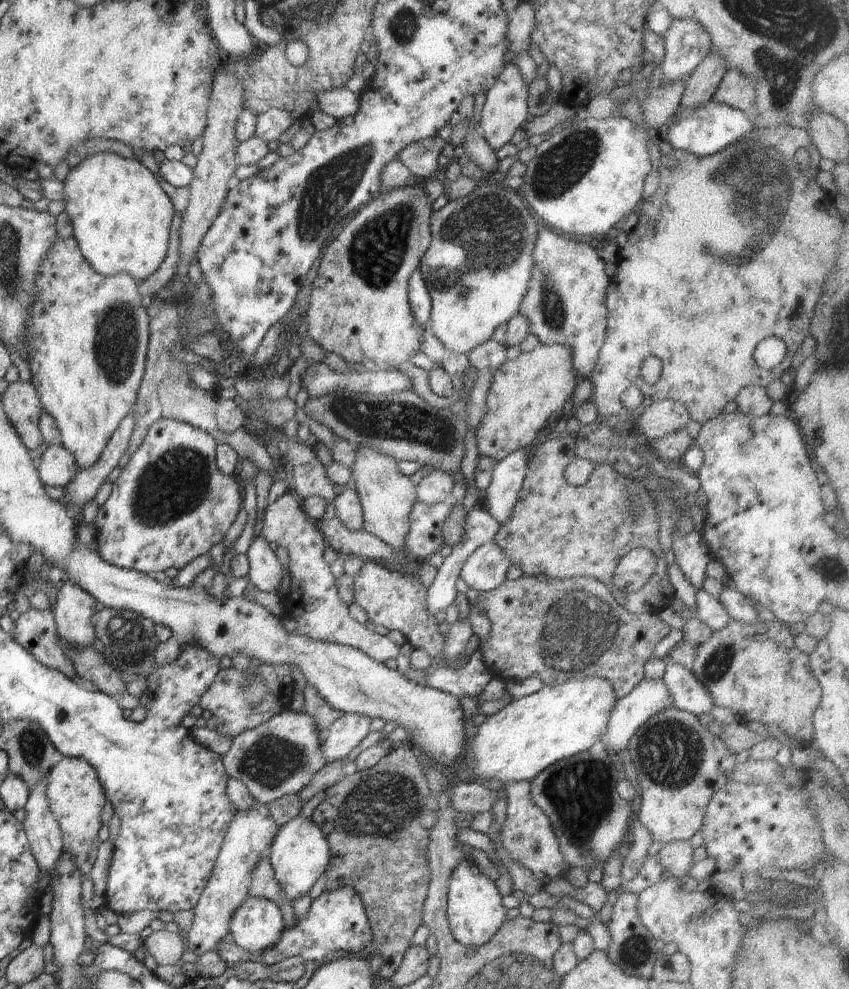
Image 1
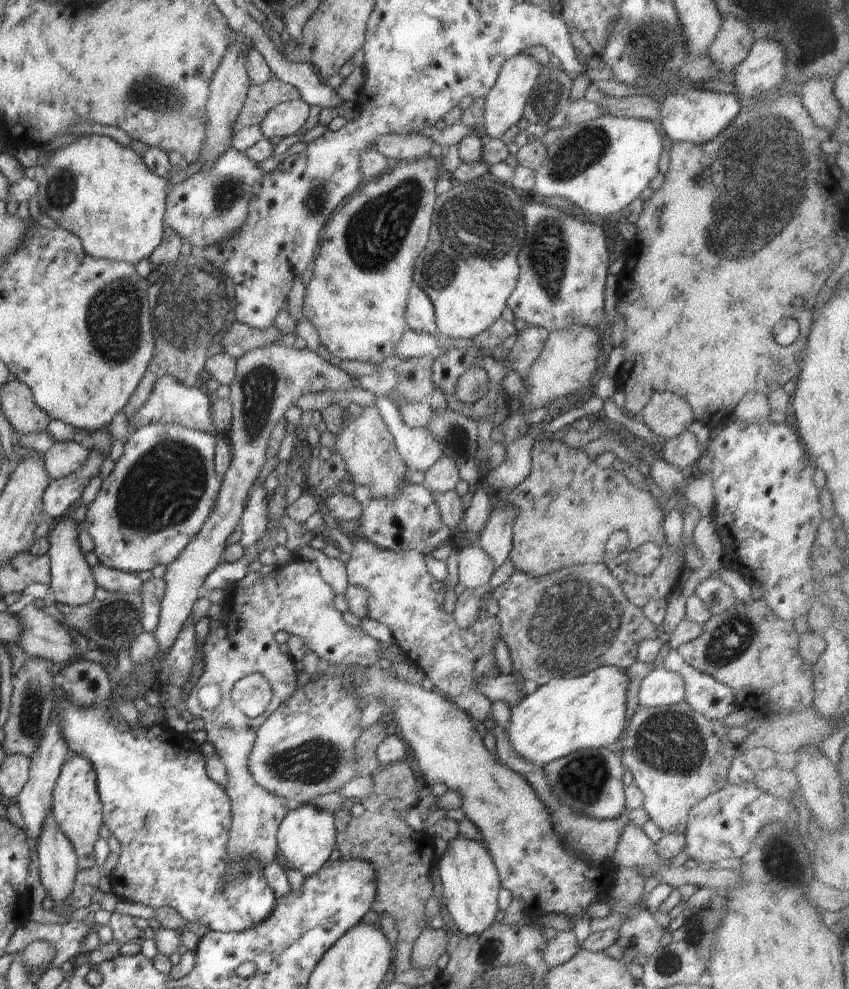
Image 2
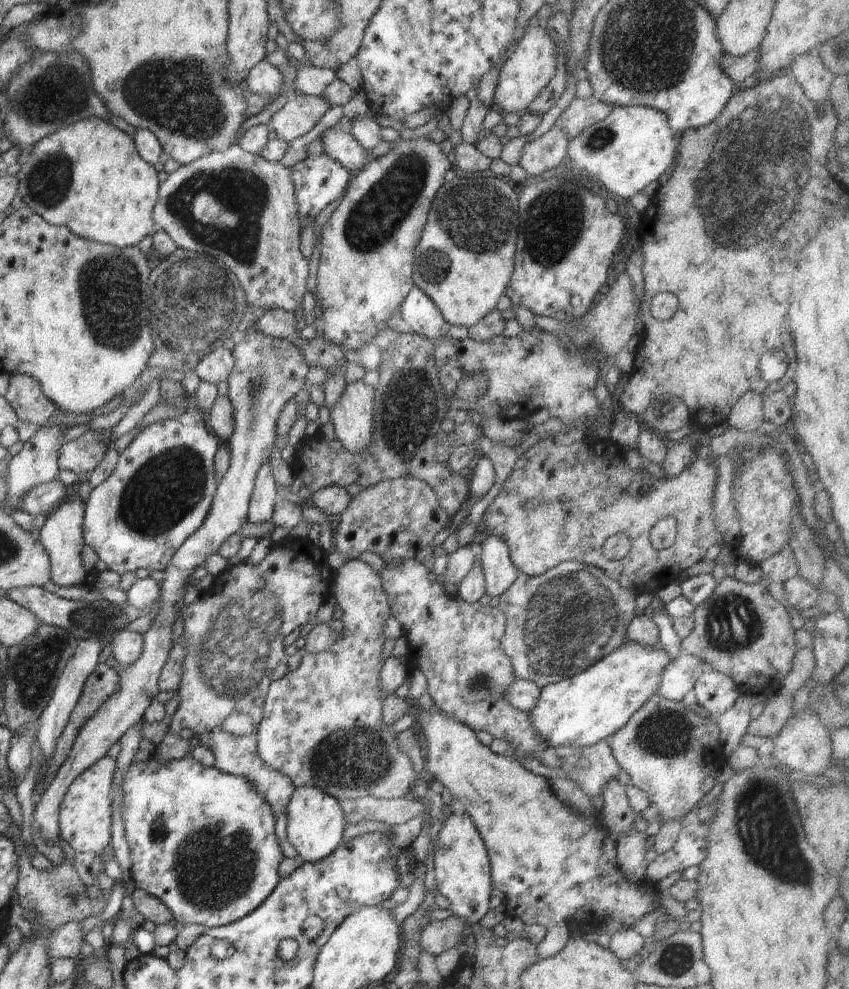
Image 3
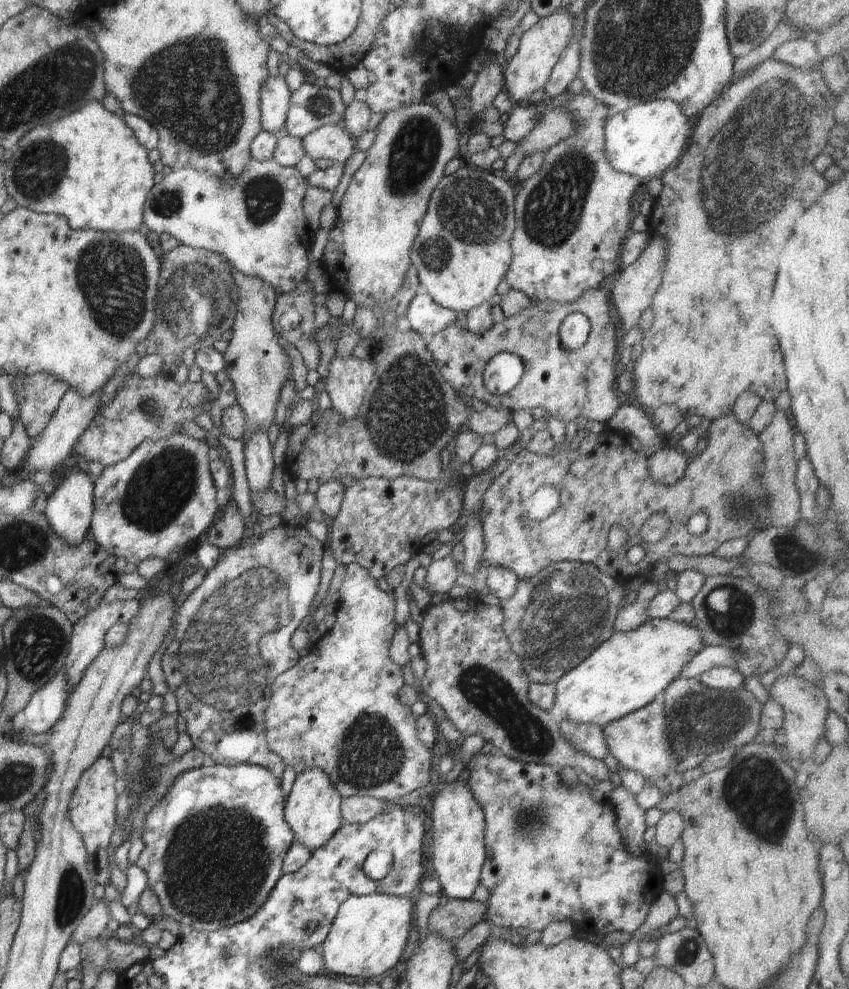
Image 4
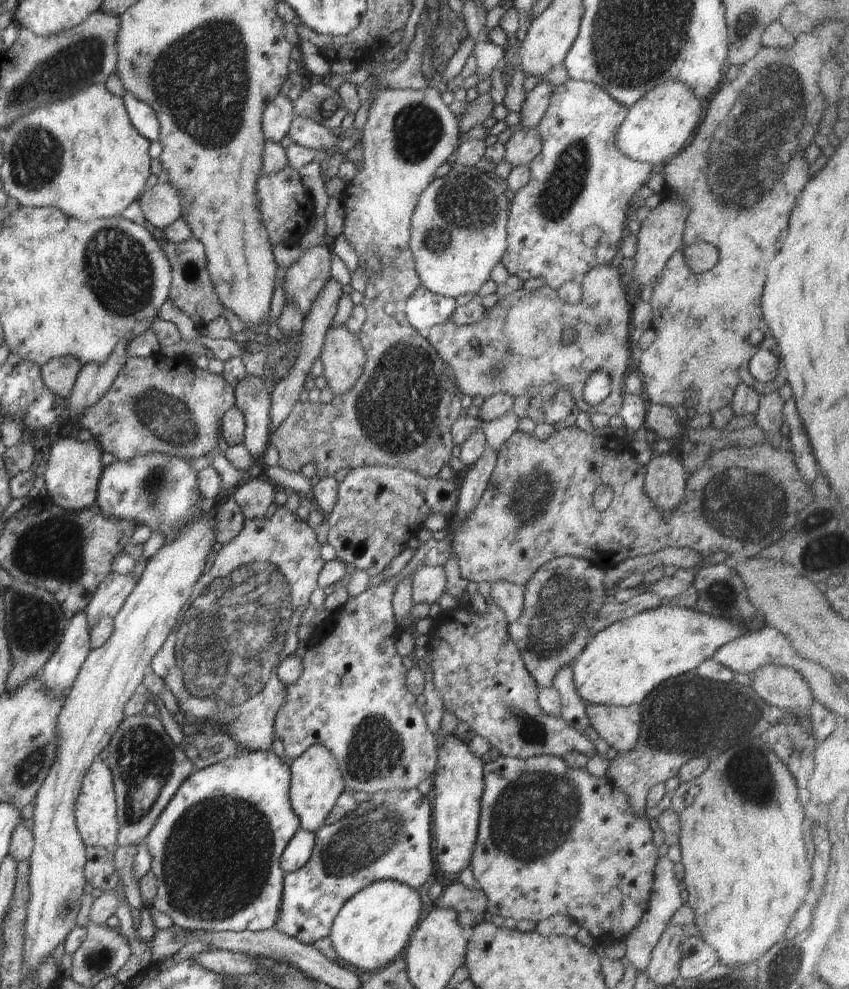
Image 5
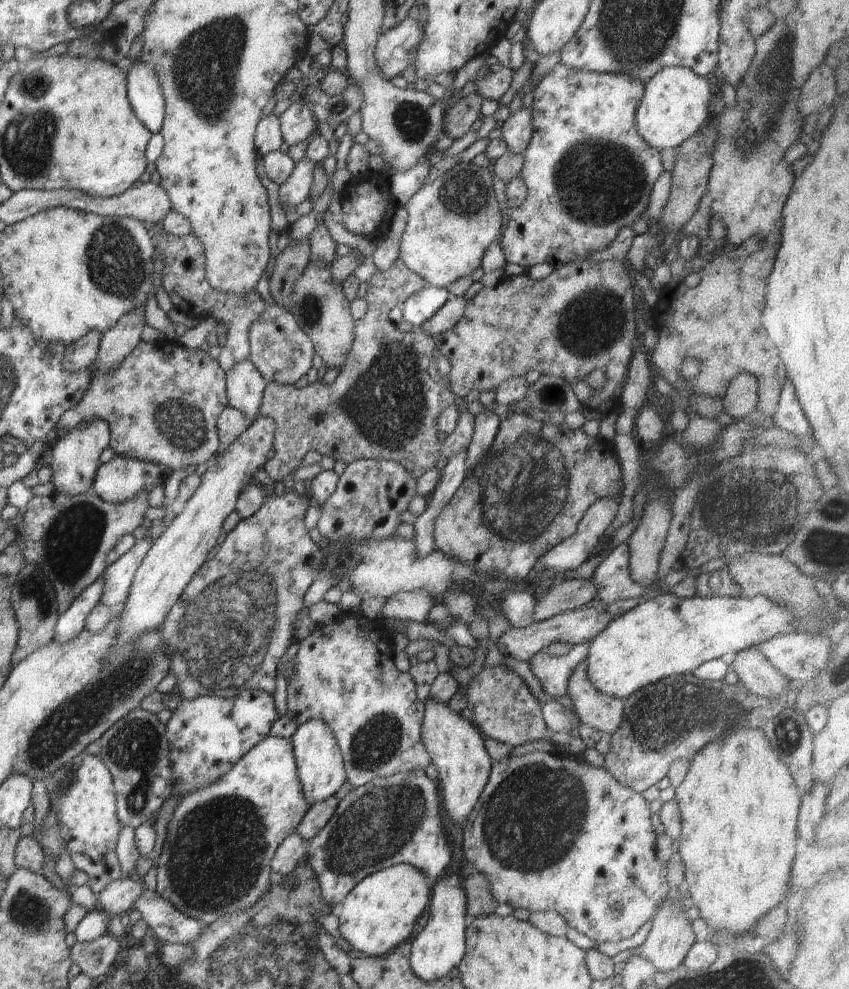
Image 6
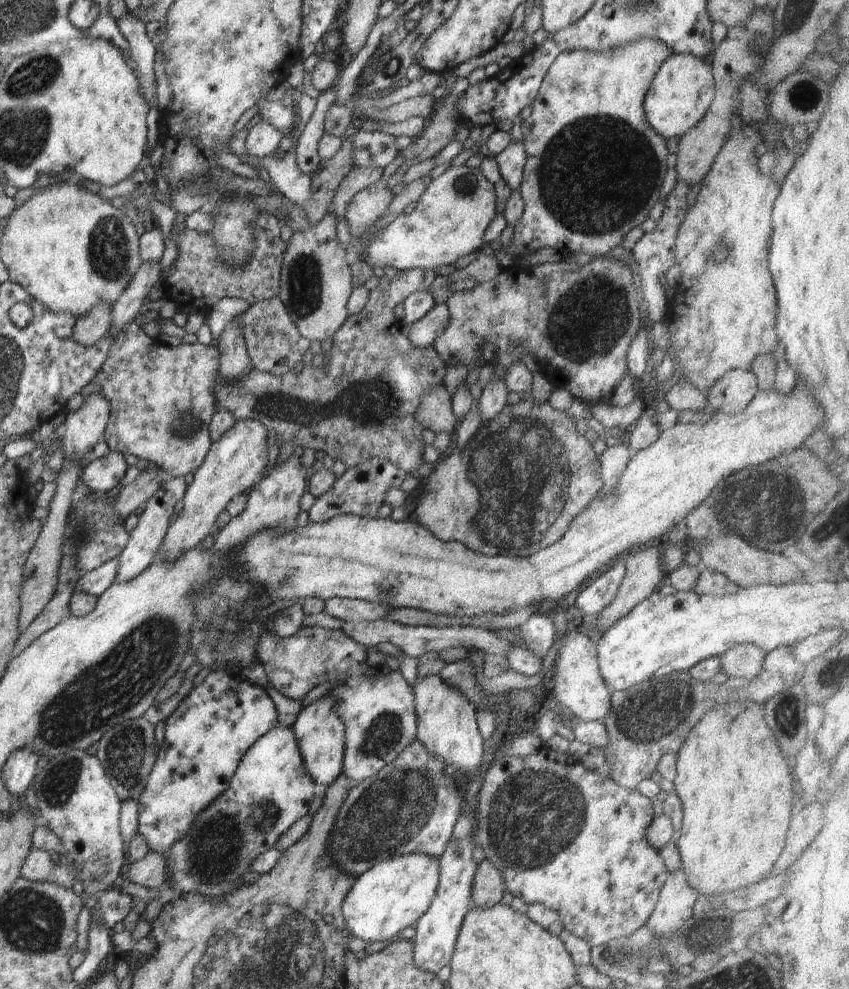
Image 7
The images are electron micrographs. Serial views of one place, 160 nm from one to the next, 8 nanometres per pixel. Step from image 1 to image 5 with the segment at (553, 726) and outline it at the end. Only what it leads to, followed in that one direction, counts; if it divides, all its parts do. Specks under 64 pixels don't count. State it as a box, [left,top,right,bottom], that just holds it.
[573,603,750,705]

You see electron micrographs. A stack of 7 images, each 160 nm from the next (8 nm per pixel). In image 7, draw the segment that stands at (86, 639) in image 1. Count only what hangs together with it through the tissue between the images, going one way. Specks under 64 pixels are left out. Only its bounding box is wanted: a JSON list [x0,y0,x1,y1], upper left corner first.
[59,393,109,463]

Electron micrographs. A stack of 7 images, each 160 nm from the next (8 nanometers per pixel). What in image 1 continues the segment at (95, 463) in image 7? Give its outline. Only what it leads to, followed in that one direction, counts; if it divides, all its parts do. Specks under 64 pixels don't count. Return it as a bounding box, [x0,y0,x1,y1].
[93,418,242,574]

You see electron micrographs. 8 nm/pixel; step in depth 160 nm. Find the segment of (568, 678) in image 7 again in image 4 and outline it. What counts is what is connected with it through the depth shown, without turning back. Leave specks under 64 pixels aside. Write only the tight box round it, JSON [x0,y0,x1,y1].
[602,698,686,794]

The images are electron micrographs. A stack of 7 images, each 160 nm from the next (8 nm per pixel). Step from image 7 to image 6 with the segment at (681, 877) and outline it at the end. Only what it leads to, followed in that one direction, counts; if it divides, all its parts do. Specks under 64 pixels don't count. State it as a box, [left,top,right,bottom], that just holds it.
[635,889,696,973]

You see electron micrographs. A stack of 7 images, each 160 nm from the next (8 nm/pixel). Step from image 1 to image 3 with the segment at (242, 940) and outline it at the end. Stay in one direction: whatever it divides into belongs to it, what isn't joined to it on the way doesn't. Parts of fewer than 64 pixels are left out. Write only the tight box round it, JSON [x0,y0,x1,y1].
[122,752,285,928]

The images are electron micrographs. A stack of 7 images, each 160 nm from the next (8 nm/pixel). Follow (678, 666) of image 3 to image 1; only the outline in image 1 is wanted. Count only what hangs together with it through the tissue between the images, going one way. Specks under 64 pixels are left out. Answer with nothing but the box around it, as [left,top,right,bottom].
[598,679,673,753]

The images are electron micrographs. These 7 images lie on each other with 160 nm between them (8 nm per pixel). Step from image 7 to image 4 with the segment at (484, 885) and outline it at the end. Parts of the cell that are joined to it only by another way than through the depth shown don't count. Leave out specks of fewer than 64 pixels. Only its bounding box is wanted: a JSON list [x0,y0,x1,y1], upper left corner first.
[427,897,487,942]

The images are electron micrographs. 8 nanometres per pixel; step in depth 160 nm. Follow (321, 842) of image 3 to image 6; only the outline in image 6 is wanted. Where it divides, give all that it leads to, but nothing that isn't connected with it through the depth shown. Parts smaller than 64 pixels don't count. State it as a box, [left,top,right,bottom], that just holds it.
[290,719,347,806]

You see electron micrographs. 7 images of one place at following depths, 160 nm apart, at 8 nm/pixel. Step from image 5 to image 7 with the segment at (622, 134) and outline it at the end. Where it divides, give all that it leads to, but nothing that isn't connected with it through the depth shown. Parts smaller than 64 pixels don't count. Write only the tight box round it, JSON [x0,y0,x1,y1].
[643,53,715,140]

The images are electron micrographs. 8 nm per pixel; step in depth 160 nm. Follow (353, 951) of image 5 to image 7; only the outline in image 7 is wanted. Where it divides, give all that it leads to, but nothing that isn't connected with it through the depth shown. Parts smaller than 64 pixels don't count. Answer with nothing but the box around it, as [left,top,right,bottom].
[341,853,440,943]

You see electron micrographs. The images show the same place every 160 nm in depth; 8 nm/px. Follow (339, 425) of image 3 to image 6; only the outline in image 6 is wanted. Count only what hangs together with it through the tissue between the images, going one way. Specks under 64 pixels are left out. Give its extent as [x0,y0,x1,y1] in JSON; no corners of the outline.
[289,261,354,367]

